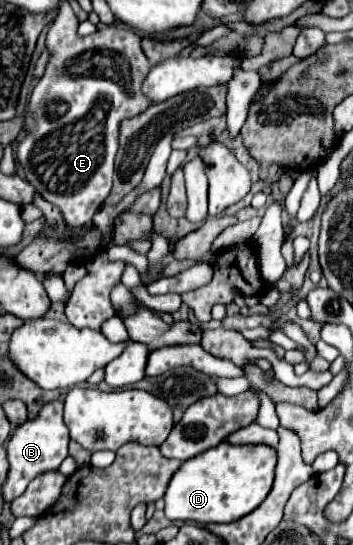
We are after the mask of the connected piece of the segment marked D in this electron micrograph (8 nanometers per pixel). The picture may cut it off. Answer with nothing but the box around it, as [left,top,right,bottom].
[164,442,276,524]

